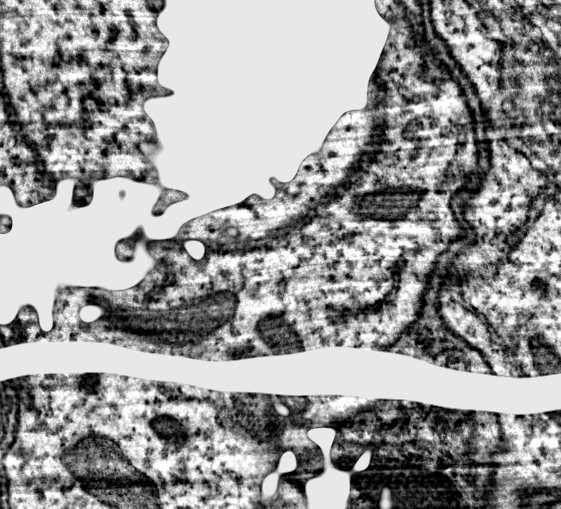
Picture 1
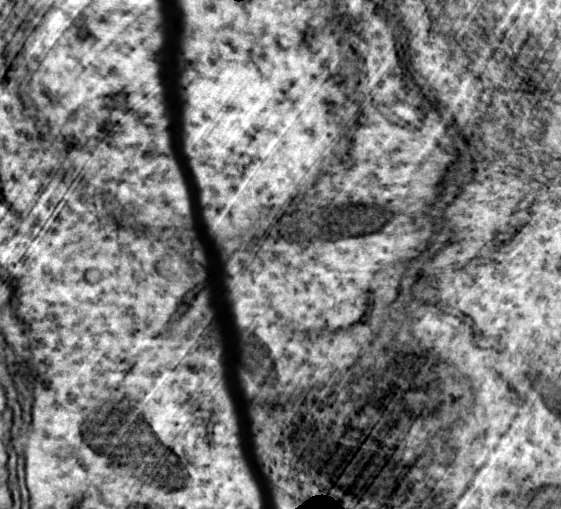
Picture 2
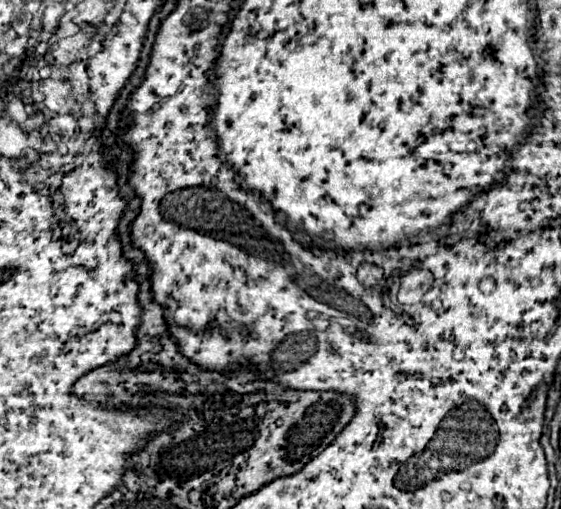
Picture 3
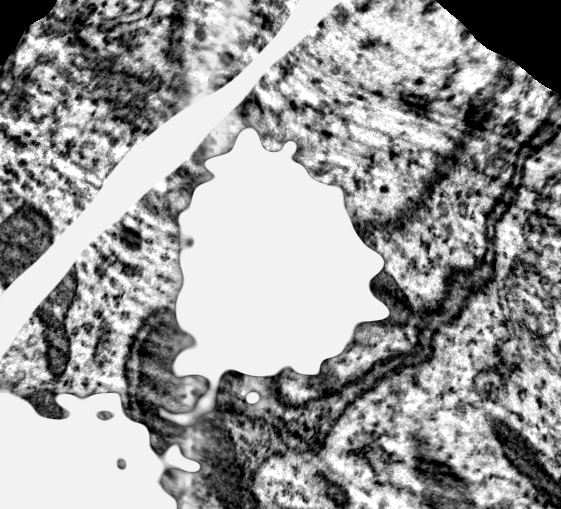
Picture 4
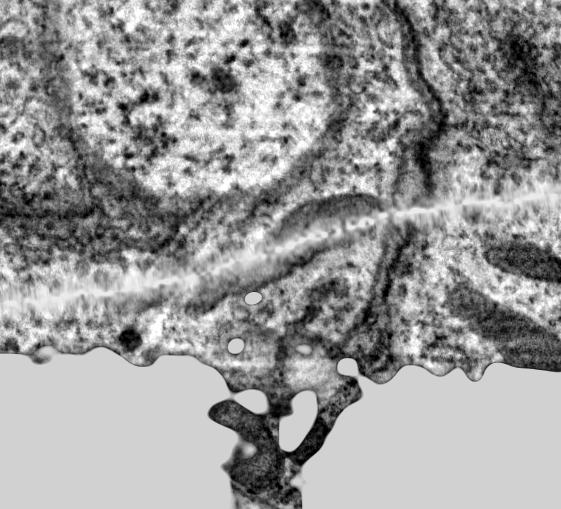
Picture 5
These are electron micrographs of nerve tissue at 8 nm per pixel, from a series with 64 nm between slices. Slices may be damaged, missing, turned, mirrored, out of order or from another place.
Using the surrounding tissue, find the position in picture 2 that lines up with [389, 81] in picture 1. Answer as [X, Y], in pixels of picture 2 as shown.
[373, 104]

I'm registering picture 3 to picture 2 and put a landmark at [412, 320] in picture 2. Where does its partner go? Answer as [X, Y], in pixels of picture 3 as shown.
[123, 327]

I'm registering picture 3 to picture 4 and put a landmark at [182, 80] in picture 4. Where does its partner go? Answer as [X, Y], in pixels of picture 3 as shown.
[459, 195]

